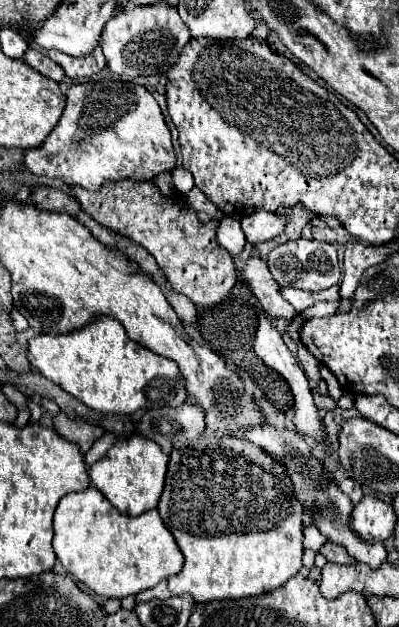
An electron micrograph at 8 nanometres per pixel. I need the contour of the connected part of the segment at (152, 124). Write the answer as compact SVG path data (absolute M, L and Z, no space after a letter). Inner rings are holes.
M99 80L71 86L67 90L67 106L43 146L25 150L25 166L33 174L57 178L71 188L79 186L91 192L103 188L105 182L119 182L125 178L153 182L157 174L171 172L175 168L175 160L177 156L171 144L171 132L157 100L143 86L123 80Z

